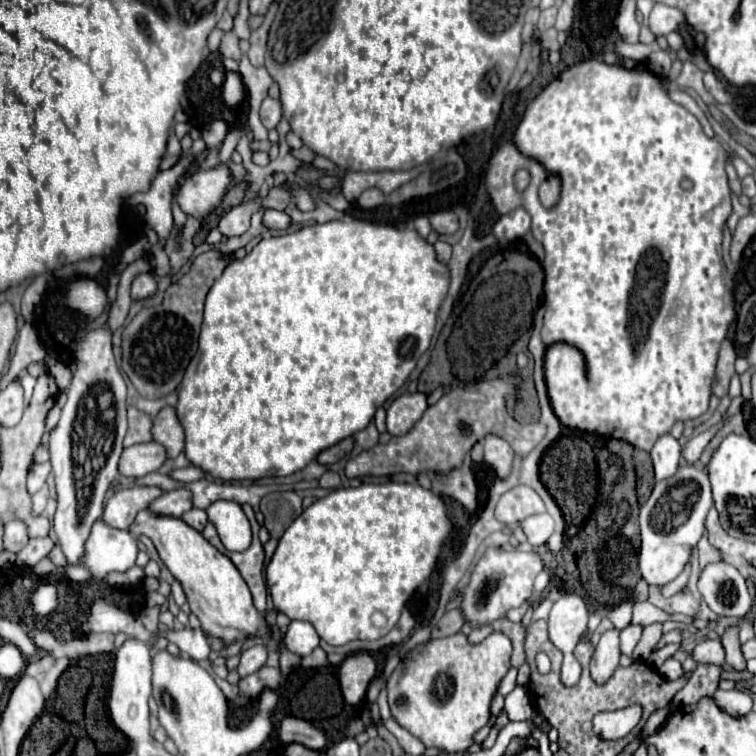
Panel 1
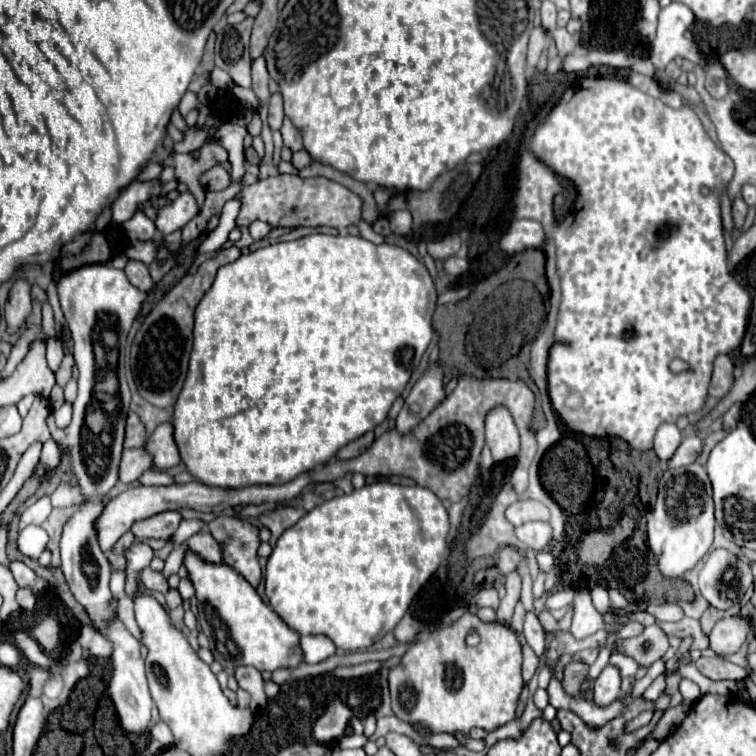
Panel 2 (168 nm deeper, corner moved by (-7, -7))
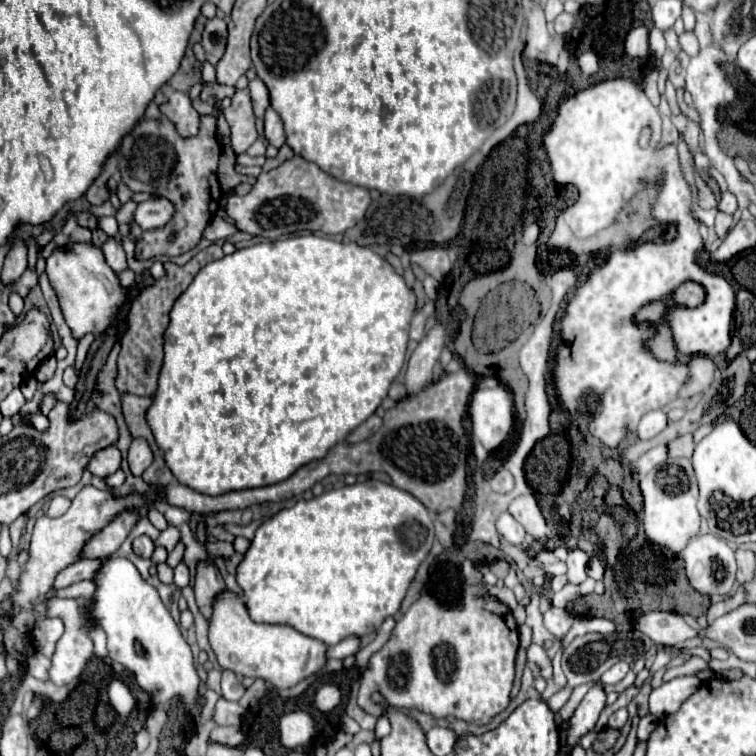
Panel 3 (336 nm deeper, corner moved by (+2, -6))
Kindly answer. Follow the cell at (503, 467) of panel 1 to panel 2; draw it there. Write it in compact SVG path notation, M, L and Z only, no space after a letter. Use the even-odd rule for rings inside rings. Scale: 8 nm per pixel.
M504 405L494 407L486 415L486 445L490 447L494 461L506 461L518 455L518 429L510 411Z

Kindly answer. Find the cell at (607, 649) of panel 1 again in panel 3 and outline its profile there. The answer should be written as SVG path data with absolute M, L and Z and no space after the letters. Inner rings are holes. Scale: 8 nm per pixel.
M601 682L593 684L589 688L589 692L585 694L585 698L581 700L581 704L577 706L577 710L573 712L571 718L571 730L561 732L561 742L567 742L571 746L575 746L579 742L581 736L585 736L597 722L601 710L607 704L607 694Z

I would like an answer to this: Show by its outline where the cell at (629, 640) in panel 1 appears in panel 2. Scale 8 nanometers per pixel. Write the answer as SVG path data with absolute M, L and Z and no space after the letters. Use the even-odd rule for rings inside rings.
M614 653L614 655L610 657L610 665L616 667L622 677L632 677L632 675L638 671L636 661L632 661L630 657L624 657L624 655L620 655L620 653Z

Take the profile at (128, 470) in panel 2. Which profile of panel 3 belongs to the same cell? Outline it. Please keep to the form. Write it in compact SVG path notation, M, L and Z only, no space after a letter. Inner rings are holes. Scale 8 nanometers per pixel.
M109 446L105 450L99 450L91 462L87 464L87 470L93 474L93 476L99 476L99 478L107 478L111 474L115 474L119 468L121 468L121 452L119 448L115 446Z

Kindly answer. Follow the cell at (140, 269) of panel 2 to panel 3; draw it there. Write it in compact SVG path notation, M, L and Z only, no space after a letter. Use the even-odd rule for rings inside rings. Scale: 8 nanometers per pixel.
M109 238L103 246L103 254L105 254L105 260L107 264L119 274L123 270L127 270L127 258L125 258L125 250L119 242L115 242L113 238Z

